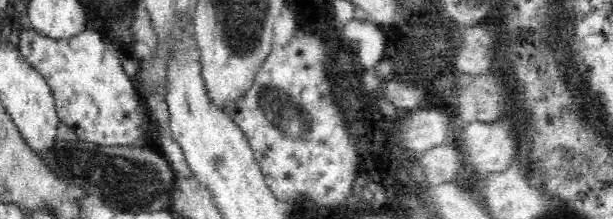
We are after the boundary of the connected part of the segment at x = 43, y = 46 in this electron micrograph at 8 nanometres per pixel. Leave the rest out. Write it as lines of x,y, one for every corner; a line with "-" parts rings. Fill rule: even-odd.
92,24
82,35
60,41
44,37
33,29
21,30
18,48
50,84
59,121
72,127
79,140
101,146
157,146
157,124
149,111
148,100
142,98
136,82
126,75
122,63
118,61
119,51
108,43
98,27

